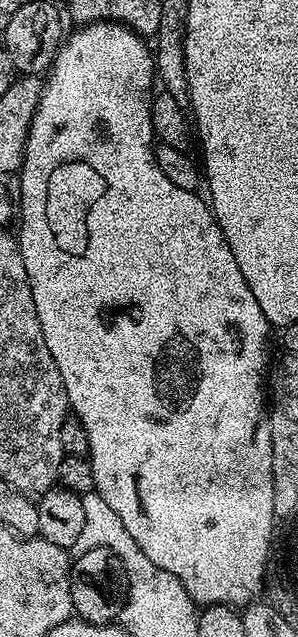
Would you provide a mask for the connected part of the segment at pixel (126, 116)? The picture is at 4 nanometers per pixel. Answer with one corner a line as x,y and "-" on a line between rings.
90,22
84,28
77,28
73,35
66,37
62,41
61,49
53,57
53,64
47,71
47,81
44,83
41,99
37,105
35,116
31,120
29,135
25,141
25,156
21,159
21,168
19,179
21,178
21,198
19,194
19,222
21,218
21,234
16,235
17,247
21,249
23,256
23,268
27,268
27,280
31,284
31,300
35,300
35,312
39,316
39,328
43,328
43,340
47,340
47,349
51,352
51,360
55,360
55,368
59,368
59,376
63,376
63,388
67,392
69,409
87,428
87,440
89,441
88,460
95,476
95,493
103,496
107,504
119,515
119,520
123,520
123,528
131,532
131,537
135,539
135,544
143,548
143,556
151,560
159,568
171,572
183,584
183,588
188,592
193,601
206,606
232,606
234,608
244,608
254,601
262,593
265,580
266,566
270,562
270,549
274,542
275,515
273,512
273,469
271,468
271,428
269,427
269,411
267,409
267,390
261,385
266,385
267,370
265,374
265,341
269,338
271,323
267,316
263,316
263,308
259,308
251,288
247,288
247,280
243,280
243,272
239,272
239,264
235,264
235,256
215,220
212,209
204,197
200,198
200,193
179,188
163,176
159,164
155,160
155,135
153,125
151,124
151,104
155,93
155,58
145,47
146,39
140,34
134,34
128,26
121,25
120,22

